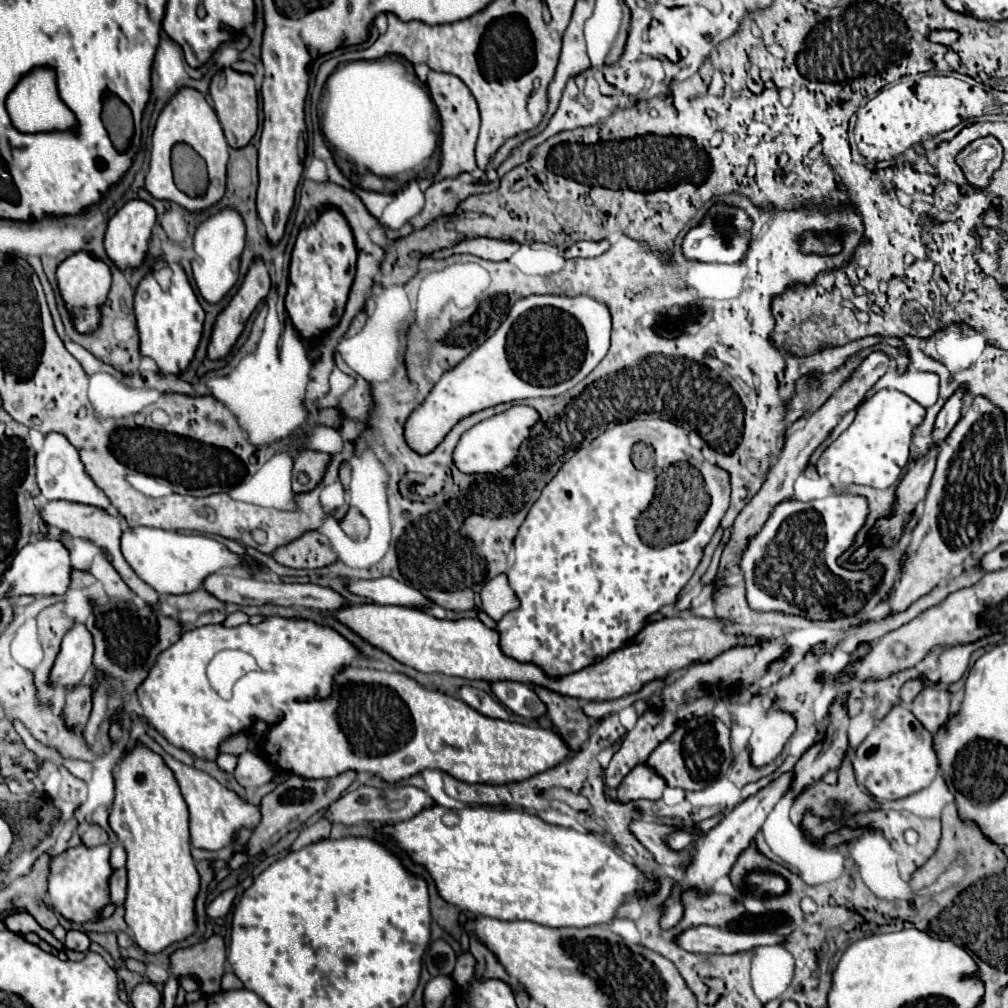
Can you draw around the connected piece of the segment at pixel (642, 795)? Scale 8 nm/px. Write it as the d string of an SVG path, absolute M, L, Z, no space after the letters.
M646 763L636 765L624 779L622 793L616 795L618 801L636 801L636 799L652 799L658 801L666 789L666 781Z

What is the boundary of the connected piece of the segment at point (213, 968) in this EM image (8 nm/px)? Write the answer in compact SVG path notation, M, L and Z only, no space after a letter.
M214 935L188 949L178 949L172 955L172 971L178 977L182 975L200 977L202 989L206 993L220 991L224 963L226 963L226 943L224 943L224 937L220 935Z

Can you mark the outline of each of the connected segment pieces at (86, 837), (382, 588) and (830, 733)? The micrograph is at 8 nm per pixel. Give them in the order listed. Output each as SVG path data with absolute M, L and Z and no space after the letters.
M86 823L84 829L80 829L80 835L82 835L82 843L86 843L86 845L108 843L108 833L96 823Z
M380 577L380 579L350 579L348 591L360 597L368 597L378 605L404 605L404 607L416 607L420 611L430 613L436 619L446 619L446 611L438 605L432 605L422 593L416 593L416 589L392 579L392 577Z
M840 693L830 707L826 739L808 749L796 763L796 785L792 785L792 789L806 789L820 781L820 777L828 771L834 771L842 765L848 751L848 715L844 713L844 699L846 693Z

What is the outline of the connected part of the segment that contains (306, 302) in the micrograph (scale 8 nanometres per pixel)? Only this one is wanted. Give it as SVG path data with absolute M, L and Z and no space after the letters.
M324 207L318 213L318 219L310 227L300 229L292 249L292 259L290 259L286 309L296 331L304 339L316 339L320 337L320 333L324 333L324 329L332 329L340 321L348 299L348 289L352 287L352 281L354 281L354 273L356 273L356 245L354 245L352 229L346 217L336 207Z

